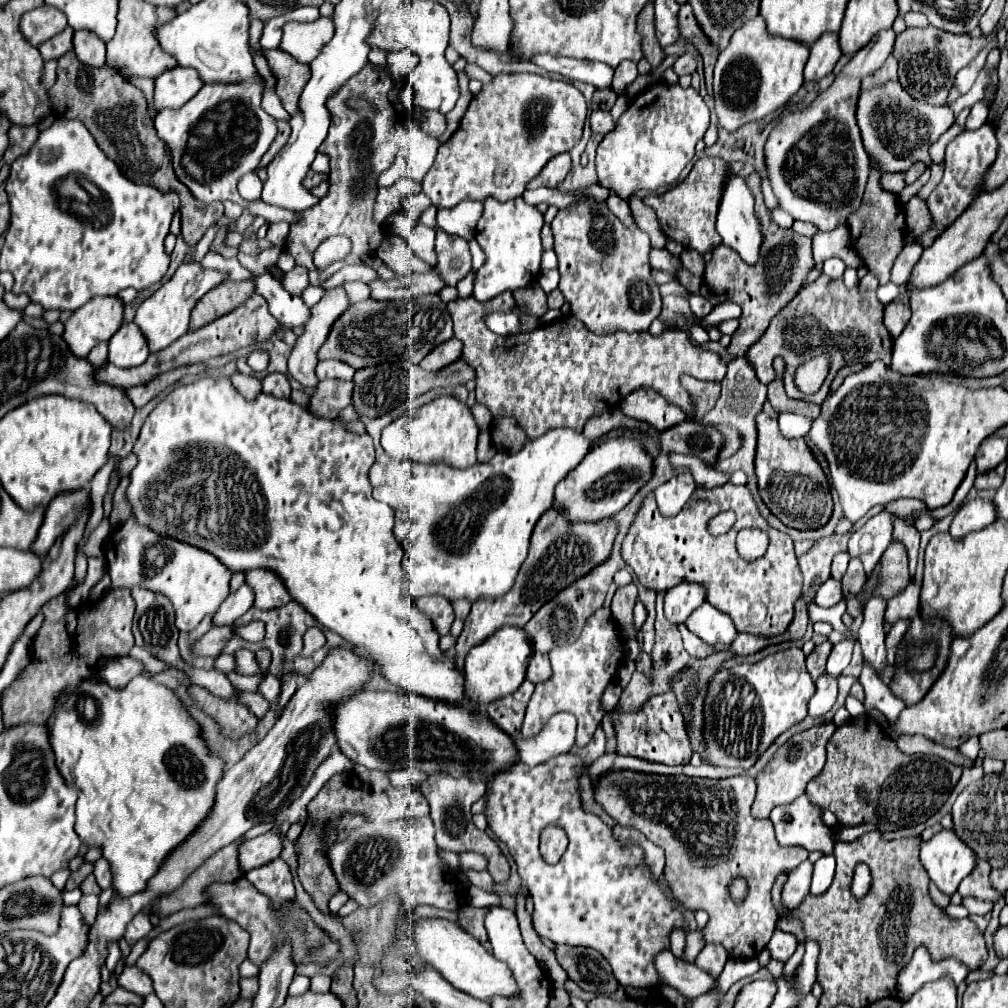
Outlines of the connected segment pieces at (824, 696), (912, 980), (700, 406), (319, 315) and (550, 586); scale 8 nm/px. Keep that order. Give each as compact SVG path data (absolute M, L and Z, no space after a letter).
M822 674L816 680L816 694L808 702L808 716L824 716L836 702L836 680Z
M918 946L910 962L898 972L896 984L898 984L900 998L910 998L926 982L934 982L944 976L950 976L956 984L960 984L968 976L968 968L954 958L932 960L930 952L924 946Z
M682 376L680 380L692 400L692 418L700 420L714 408L716 400L720 398L720 382L702 382L692 376Z
M338 286L326 292L326 296L312 306L312 316L304 326L304 334L296 340L296 346L288 358L288 374L304 386L316 386L318 378L314 368L318 364L316 352L324 344L332 322L350 306L346 292Z
M556 510L544 512L536 522L536 528L530 538L528 558L524 560L520 574L512 586L512 590L496 600L478 600L472 604L472 612L464 622L464 630L456 640L456 666L462 670L464 658L470 648L482 644L488 636L492 636L502 626L516 626L522 628L536 610L548 602L556 592L570 586L576 578L584 576L590 568L604 562L610 554L614 536L616 536L616 522L614 520L600 520L600 522L566 522Z

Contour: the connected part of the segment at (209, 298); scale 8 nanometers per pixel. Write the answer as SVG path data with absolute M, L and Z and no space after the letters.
M226 280L220 284L220 288L212 288L212 292L204 294L200 302L196 302L196 308L192 308L192 320L190 320L190 330L200 328L218 316L230 312L232 308L240 306L252 292L256 284L252 280L240 280L232 282Z

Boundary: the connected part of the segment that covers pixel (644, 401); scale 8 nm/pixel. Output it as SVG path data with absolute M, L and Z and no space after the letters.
M642 388L632 392L624 402L622 402L622 412L626 416L638 418L638 420L646 420L648 424L652 424L658 430L664 430L672 424L678 424L686 418L686 414L676 408L674 404L666 402L656 390L652 388Z

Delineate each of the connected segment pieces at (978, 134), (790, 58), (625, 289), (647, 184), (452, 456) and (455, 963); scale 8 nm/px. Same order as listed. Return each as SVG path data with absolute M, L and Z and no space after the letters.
M984 124L978 130L964 130L958 134L948 146L946 146L946 162L944 162L944 178L942 182L934 188L934 192L928 196L928 208L934 216L934 228L928 230L924 236L918 240L924 246L930 246L930 242L944 230L948 228L964 210L970 206L974 192L978 190L984 172L996 158L996 138L994 138L994 128L990 124Z
M756 16L732 34L728 48L718 56L718 122L726 132L734 132L748 122L758 122L784 106L802 86L802 70L808 60L808 46L796 40L784 40L782 36L770 36L764 20Z
M584 200L574 210L558 210L556 218L552 220L554 232L554 252L558 256L558 270L560 270L560 284L566 302L572 306L572 316L584 322L584 326L596 334L610 334L610 332L644 332L654 318L658 318L662 300L658 286L650 288L650 238L638 226L626 228L620 220L606 208L604 202Z
M656 82L654 86L646 88L642 94L630 100L626 112L616 122L616 128L608 132L598 150L596 150L596 170L600 186L614 190L620 198L632 196L636 190L656 190L664 184L676 184L682 168L692 160L696 142L704 136L704 132L710 126L710 110L704 104L702 96L690 86L682 88L680 84L668 84L668 82Z
M440 396L418 410L404 412L398 420L382 430L382 448L394 460L412 462L444 462L454 468L468 468L476 462L476 440L478 426L466 404L458 402L454 396Z
M422 918L414 922L414 946L418 954L434 966L454 988L480 998L490 1000L496 994L516 994L516 982L512 978L512 972L508 966L500 960L496 960L488 950L468 932L464 932L456 922L450 922L446 918Z

